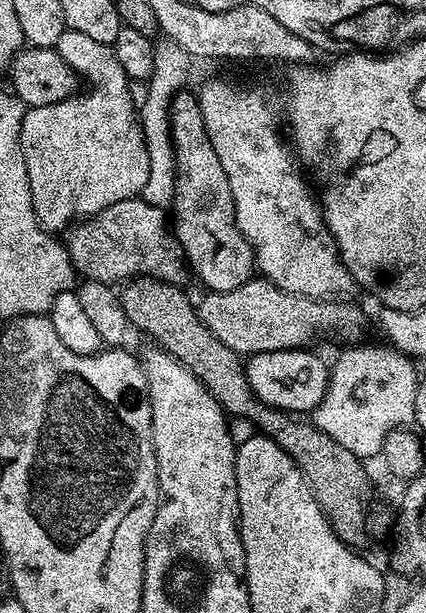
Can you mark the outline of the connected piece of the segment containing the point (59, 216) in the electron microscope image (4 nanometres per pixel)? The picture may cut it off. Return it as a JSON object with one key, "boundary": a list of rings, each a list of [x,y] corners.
{"boundary":[[[68,28],[63,30],[61,39],[57,39],[54,48],[59,50],[73,70],[112,69],[112,73],[101,74],[99,86],[92,93],[83,91],[59,104],[29,107],[22,119],[19,142],[25,155],[26,170],[29,172],[35,218],[52,235],[58,234],[58,229],[66,230],[82,218],[94,217],[113,203],[140,196],[149,179],[149,155],[137,116],[137,104],[135,105],[134,99],[131,98],[132,86],[129,84],[129,78],[115,71],[118,70],[119,64],[114,48],[105,43],[97,43],[97,39],[89,35],[81,35],[81,31]]]}

